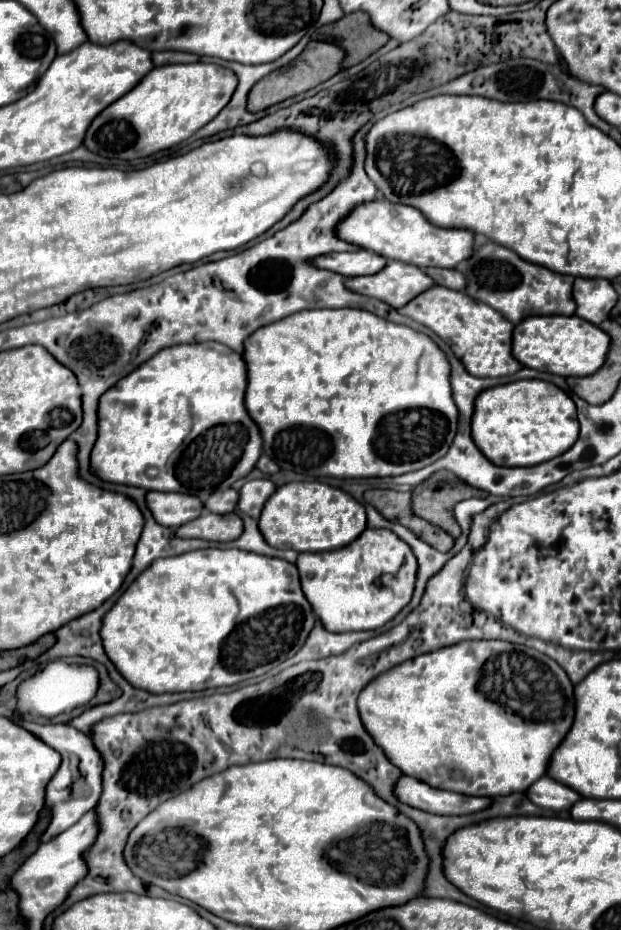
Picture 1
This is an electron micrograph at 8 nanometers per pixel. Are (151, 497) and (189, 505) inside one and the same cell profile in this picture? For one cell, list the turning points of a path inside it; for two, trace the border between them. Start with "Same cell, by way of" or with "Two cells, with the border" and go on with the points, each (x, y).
Same cell, by way of (170, 500)

